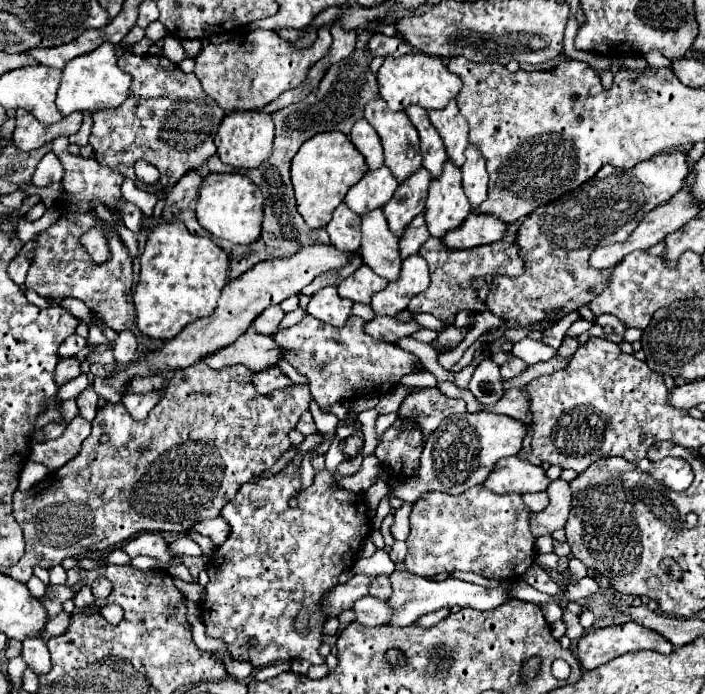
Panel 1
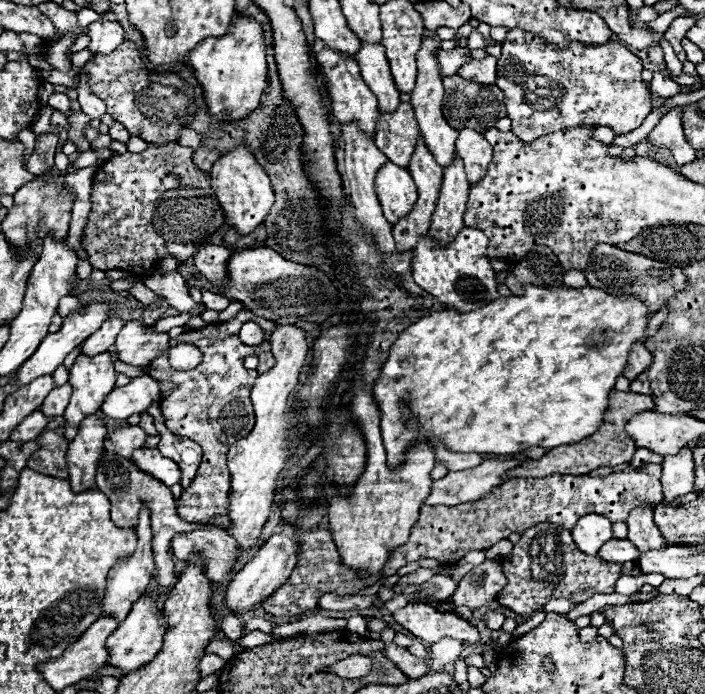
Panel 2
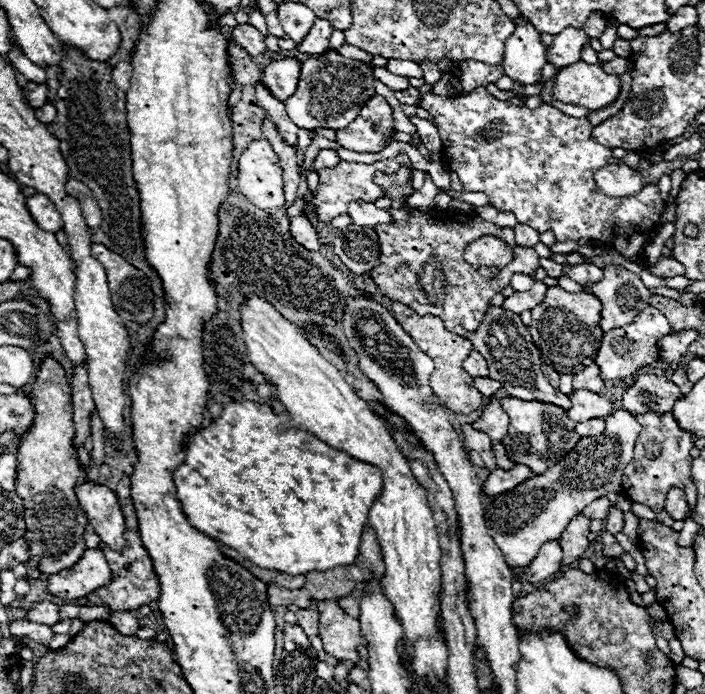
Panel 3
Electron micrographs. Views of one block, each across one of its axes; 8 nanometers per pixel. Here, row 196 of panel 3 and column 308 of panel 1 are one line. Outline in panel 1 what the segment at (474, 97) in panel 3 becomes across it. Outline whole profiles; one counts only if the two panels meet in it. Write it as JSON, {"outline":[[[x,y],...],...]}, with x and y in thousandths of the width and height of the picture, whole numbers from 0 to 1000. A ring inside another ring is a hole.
{"outline":[[[409,669],[397,683],[369,692],[360,700],[355,695],[346,697],[340,709],[335,709],[335,715],[315,732],[315,746],[329,758],[329,769],[321,784],[306,790],[292,818],[298,830],[287,870],[292,916],[318,922],[329,951],[355,954],[360,963],[397,951],[437,951],[440,957],[460,957],[462,948],[457,948],[451,937],[464,890],[454,879],[454,865],[460,865],[460,856],[479,841],[479,830],[505,813],[508,793],[525,767],[519,735],[516,715],[496,706],[477,706],[465,677],[448,680],[445,697],[434,706],[426,706],[426,674],[417,674],[414,669]],[[414,715],[423,718],[420,732],[409,729]],[[426,879],[440,882],[437,908],[431,914],[417,908]],[[357,919],[366,925],[363,934],[355,931]]]}

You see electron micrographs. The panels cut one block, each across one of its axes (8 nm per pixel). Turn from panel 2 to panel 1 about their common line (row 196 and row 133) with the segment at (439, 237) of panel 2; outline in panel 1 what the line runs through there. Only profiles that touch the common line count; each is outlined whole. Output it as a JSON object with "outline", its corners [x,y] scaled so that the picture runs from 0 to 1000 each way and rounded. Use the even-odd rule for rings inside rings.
{"outline":[[[641,144],[641,150],[624,161],[607,161],[607,170],[630,202],[635,231],[652,242],[658,236],[658,216],[664,210],[664,176],[658,167],[652,167],[647,147]]]}

